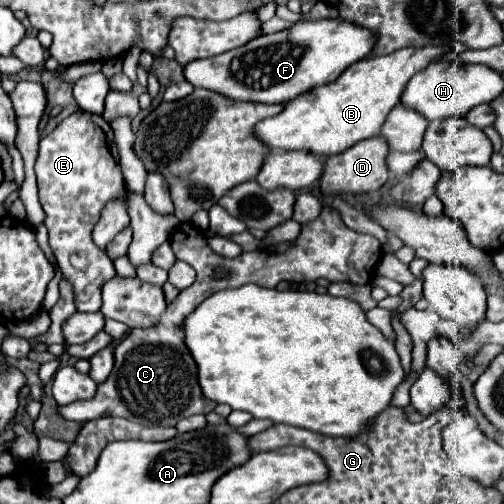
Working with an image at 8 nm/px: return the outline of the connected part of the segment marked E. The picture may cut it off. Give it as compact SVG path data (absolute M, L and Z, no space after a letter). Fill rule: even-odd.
M75 112L65 118L51 134L39 142L39 158L35 164L39 202L45 212L45 226L49 230L49 246L61 266L63 276L75 284L75 306L79 312L97 312L101 308L101 288L115 276L113 260L95 248L91 232L107 202L119 200L125 194L125 182L119 168L119 150L113 140L113 130L103 116L89 112Z

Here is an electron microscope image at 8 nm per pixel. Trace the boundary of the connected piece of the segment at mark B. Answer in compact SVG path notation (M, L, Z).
M459 42L449 46L409 46L385 56L359 60L351 64L351 68L347 68L339 80L319 86L287 102L279 116L261 120L255 132L259 140L269 144L273 150L307 150L323 158L339 154L365 138L377 136L387 120L387 114L401 102L407 82L451 50L463 52L465 48Z

